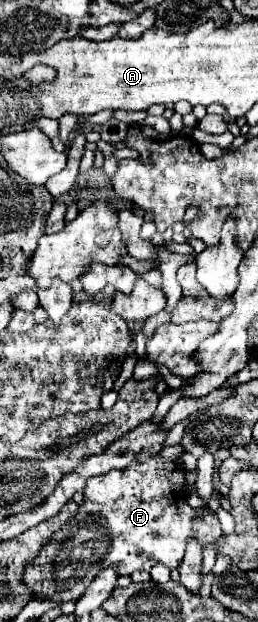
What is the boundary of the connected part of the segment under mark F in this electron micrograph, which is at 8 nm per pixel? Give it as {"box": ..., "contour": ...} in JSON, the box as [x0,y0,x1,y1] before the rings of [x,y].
{"box":[26,455,222,601],"contour":[[[152,455],[144,463],[130,463],[126,471],[108,471],[106,475],[90,477],[84,487],[84,503],[78,507],[78,515],[70,519],[56,535],[50,539],[48,549],[40,553],[38,559],[34,559],[26,567],[26,583],[32,587],[36,597],[46,599],[60,599],[70,601],[82,595],[84,587],[106,567],[114,567],[118,575],[132,575],[138,569],[150,571],[156,563],[164,563],[166,567],[180,567],[184,551],[186,551],[186,539],[194,535],[202,545],[218,541],[222,535],[220,521],[210,509],[192,509],[186,503],[184,491],[188,491],[184,483],[184,467],[182,463],[174,463],[170,459],[162,459],[158,455]]]}

